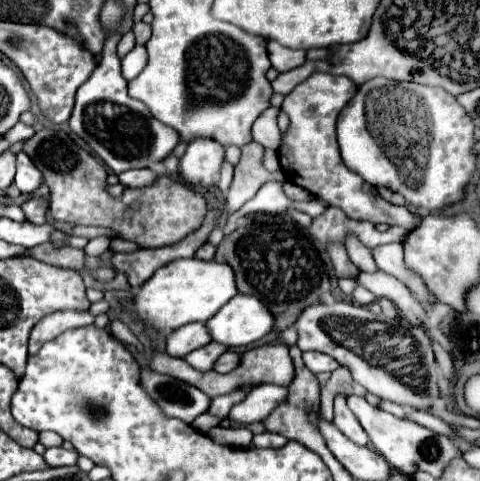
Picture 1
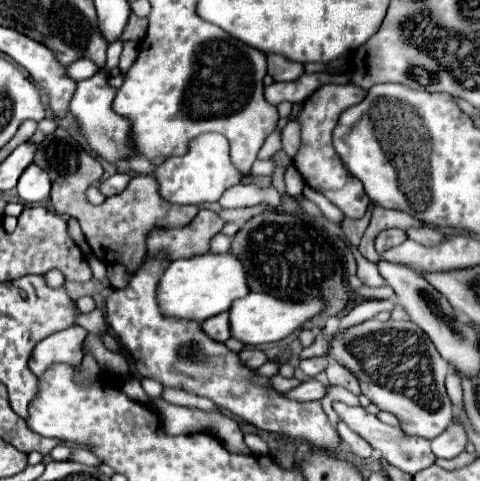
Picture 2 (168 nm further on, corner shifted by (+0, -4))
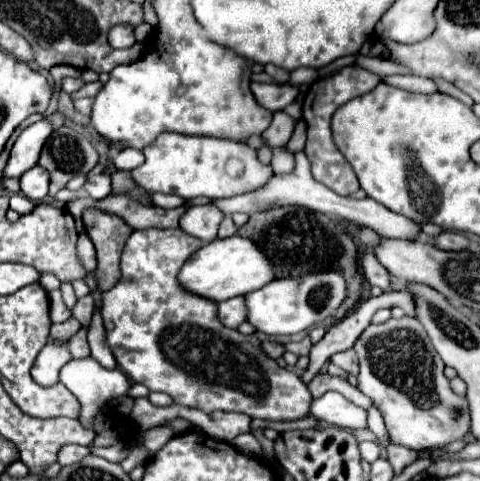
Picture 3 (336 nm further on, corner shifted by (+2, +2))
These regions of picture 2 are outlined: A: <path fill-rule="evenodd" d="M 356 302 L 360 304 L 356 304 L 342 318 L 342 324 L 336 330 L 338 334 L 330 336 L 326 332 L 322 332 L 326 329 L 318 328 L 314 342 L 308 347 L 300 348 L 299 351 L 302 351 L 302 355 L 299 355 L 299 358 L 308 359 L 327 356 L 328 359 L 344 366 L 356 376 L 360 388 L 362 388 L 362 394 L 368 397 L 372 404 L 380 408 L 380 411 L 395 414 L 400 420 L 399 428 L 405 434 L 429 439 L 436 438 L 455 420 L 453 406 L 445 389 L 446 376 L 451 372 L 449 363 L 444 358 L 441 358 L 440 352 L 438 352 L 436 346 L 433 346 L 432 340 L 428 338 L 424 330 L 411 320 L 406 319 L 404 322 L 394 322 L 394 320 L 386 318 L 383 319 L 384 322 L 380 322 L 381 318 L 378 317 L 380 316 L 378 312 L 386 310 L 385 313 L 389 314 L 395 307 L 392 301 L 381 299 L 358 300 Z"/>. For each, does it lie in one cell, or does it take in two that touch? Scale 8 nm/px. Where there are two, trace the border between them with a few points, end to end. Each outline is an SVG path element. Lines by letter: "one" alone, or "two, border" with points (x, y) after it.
A: two, border (378, 317), (368, 318), (358, 324), (338, 330)

